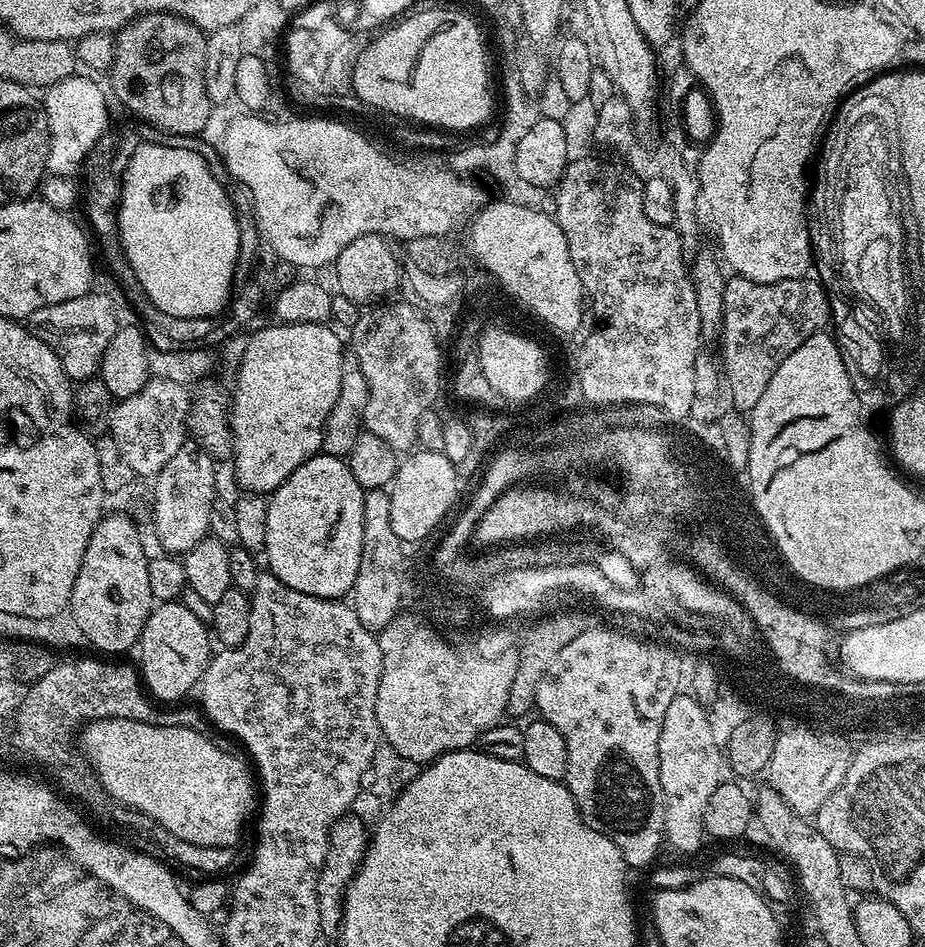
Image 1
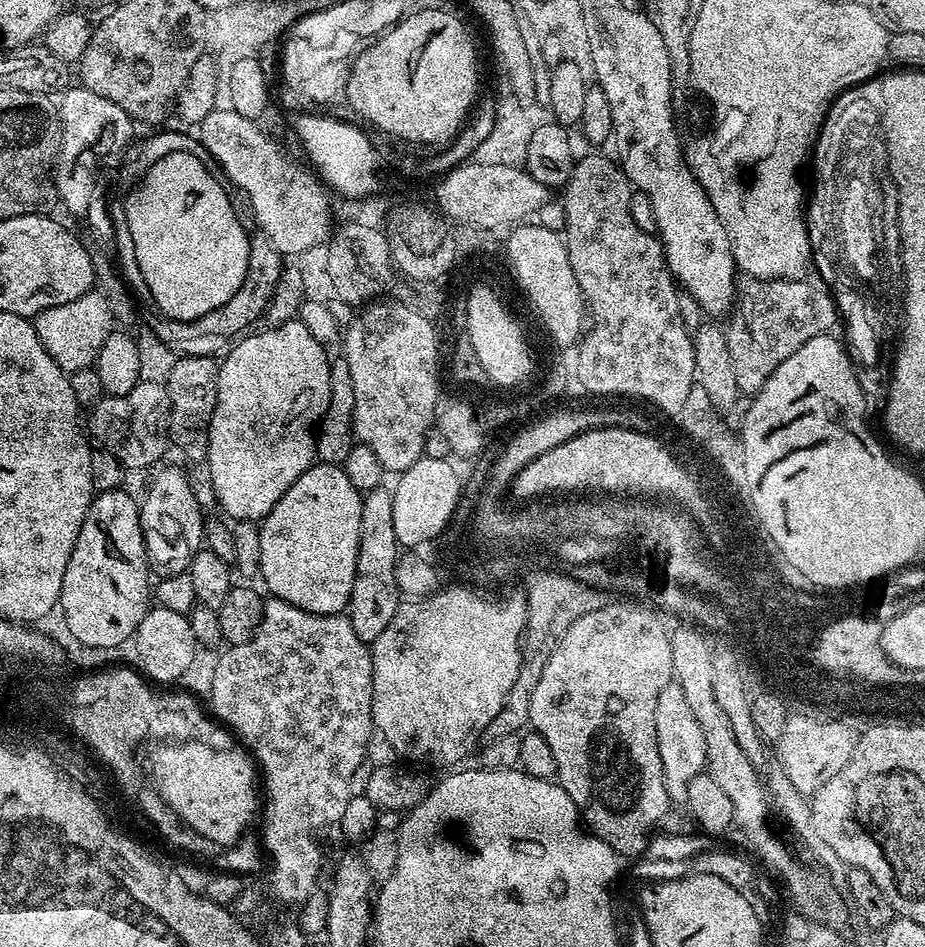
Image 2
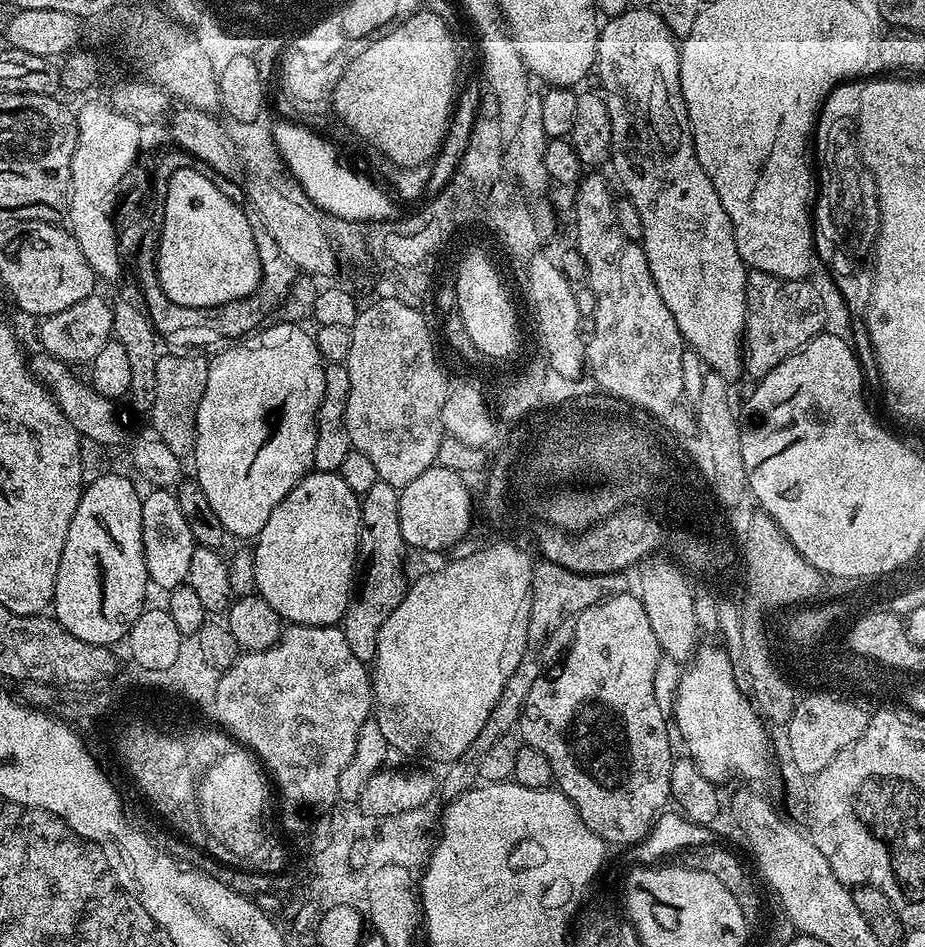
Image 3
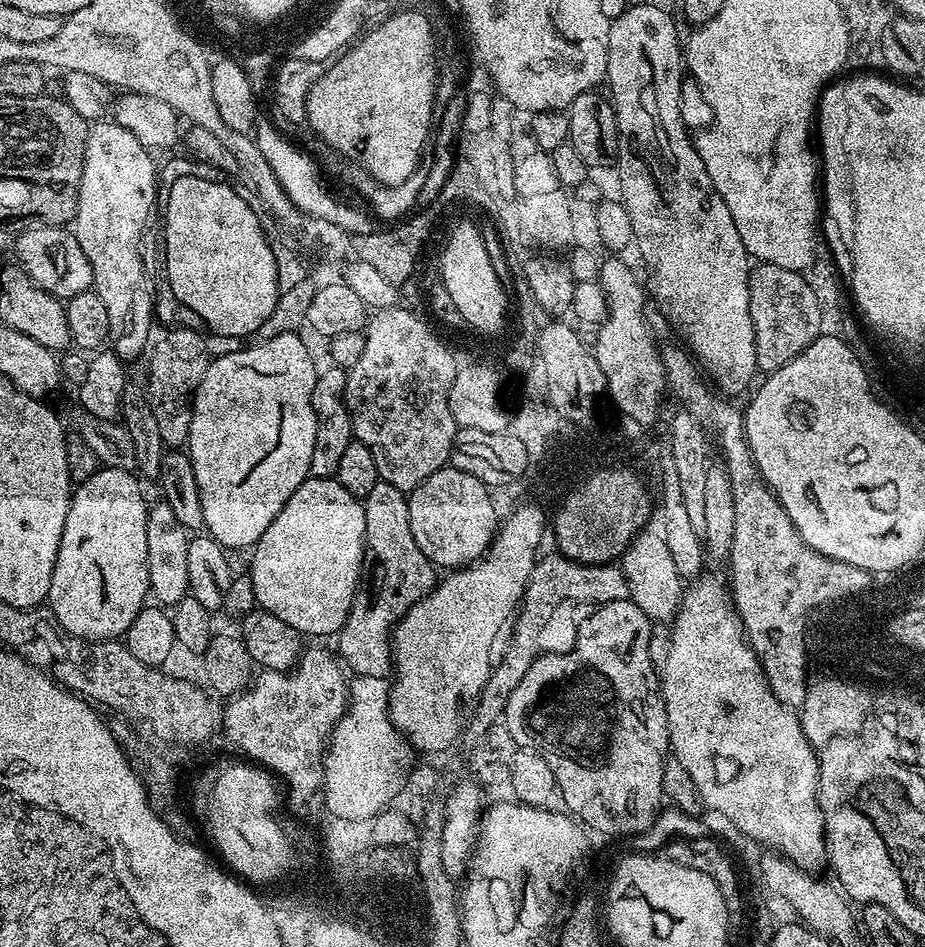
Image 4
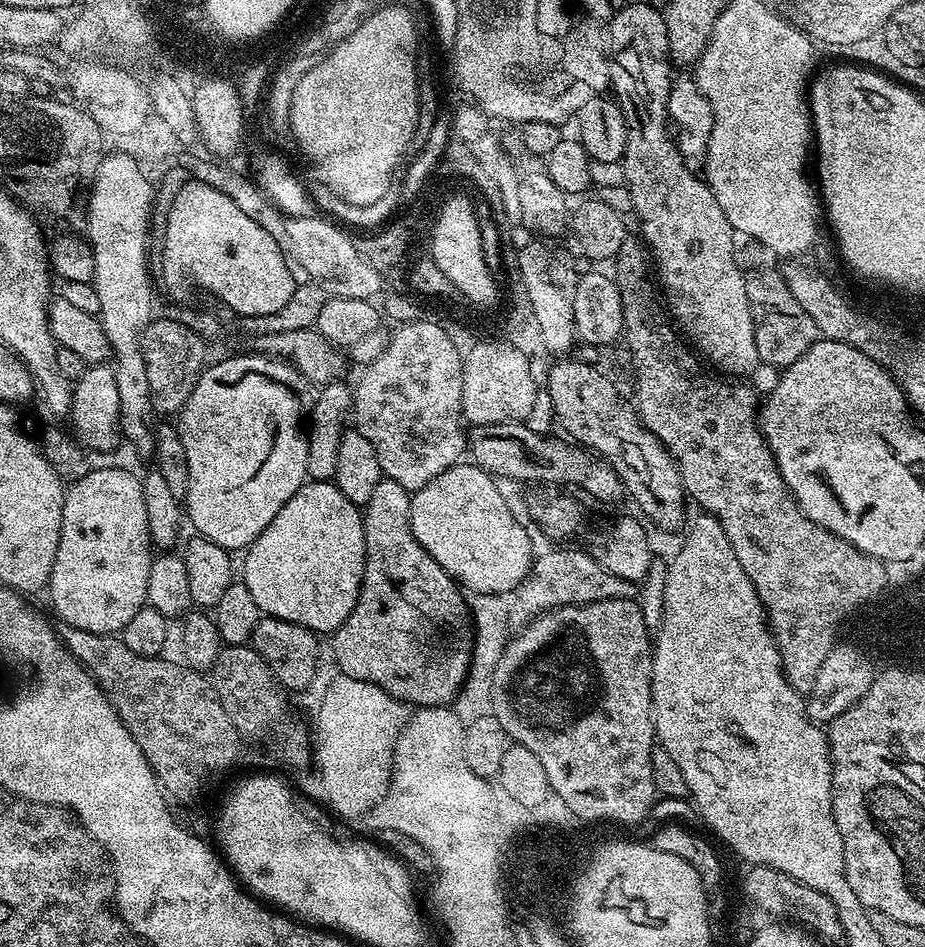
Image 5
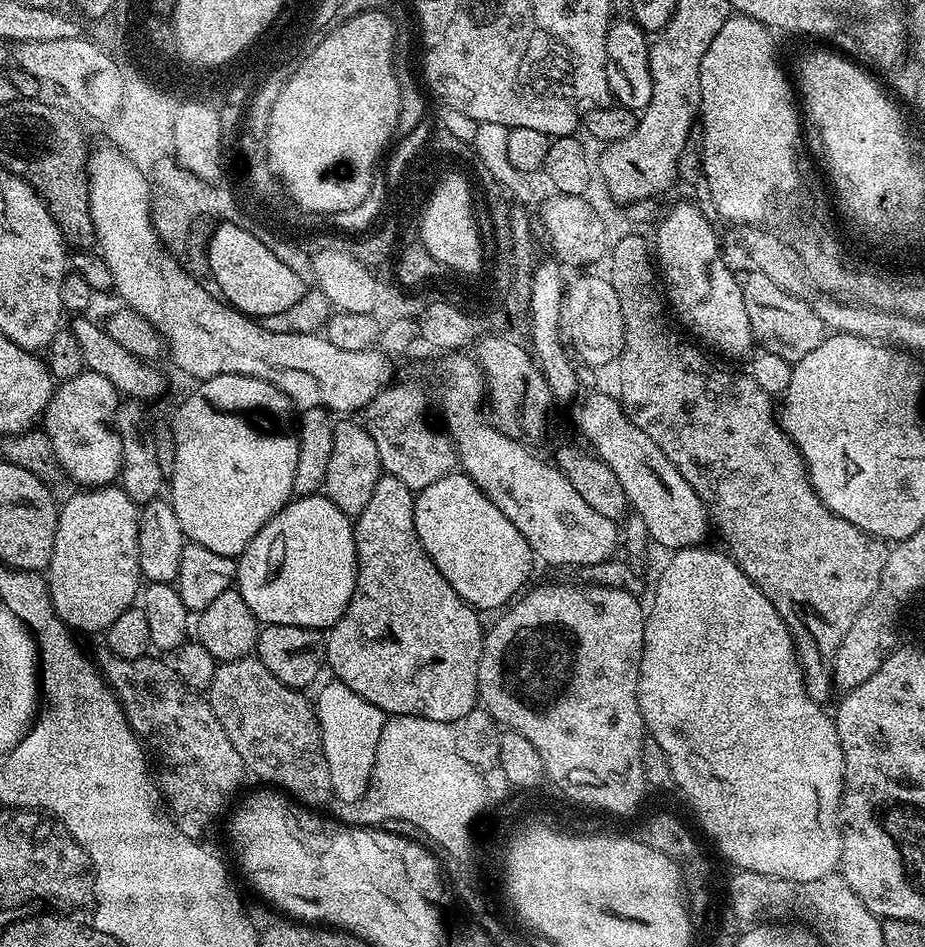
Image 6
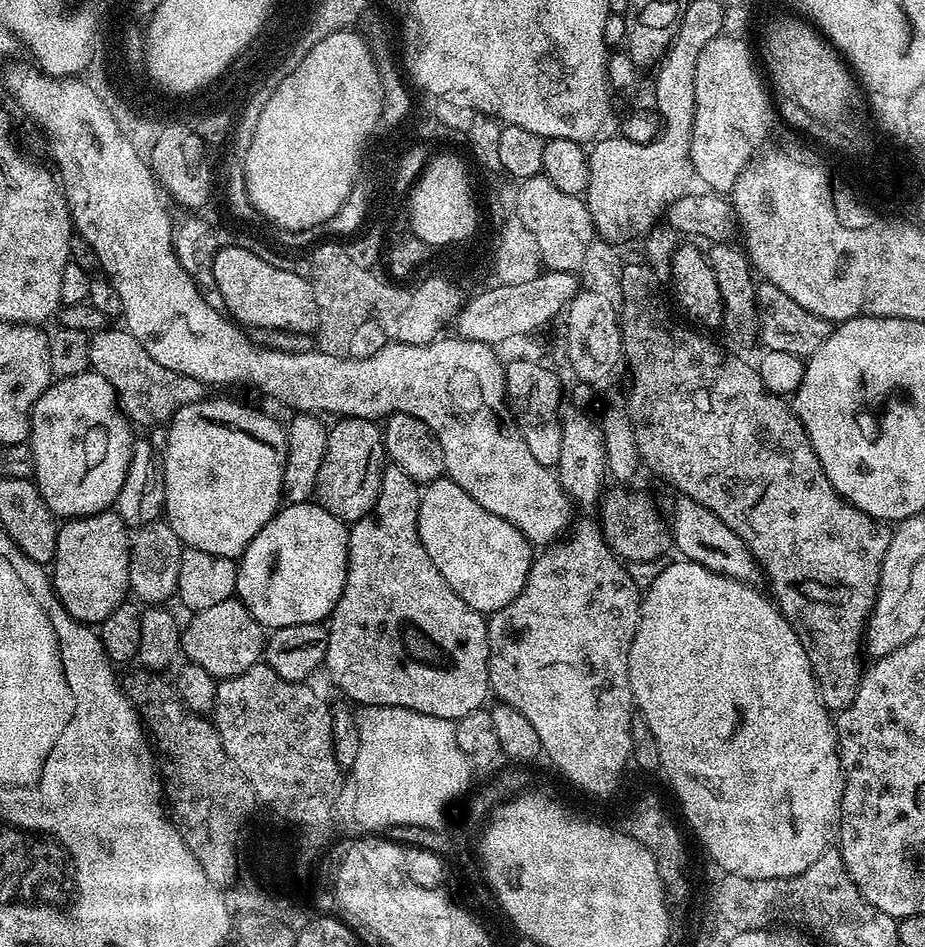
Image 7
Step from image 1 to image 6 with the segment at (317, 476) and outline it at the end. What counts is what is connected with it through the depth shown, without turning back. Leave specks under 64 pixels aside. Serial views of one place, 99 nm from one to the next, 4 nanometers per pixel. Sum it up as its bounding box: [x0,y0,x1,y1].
[234,494,356,630]

